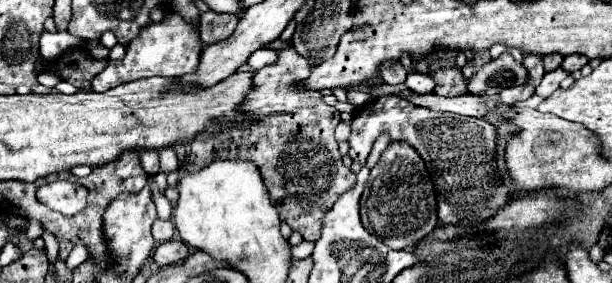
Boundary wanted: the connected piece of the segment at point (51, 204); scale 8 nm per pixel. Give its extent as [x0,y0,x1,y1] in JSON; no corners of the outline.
[36,180,88,216]

